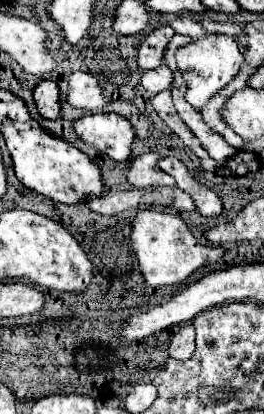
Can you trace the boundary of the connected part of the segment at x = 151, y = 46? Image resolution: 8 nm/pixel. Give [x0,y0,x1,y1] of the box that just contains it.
[137,26,175,70]

